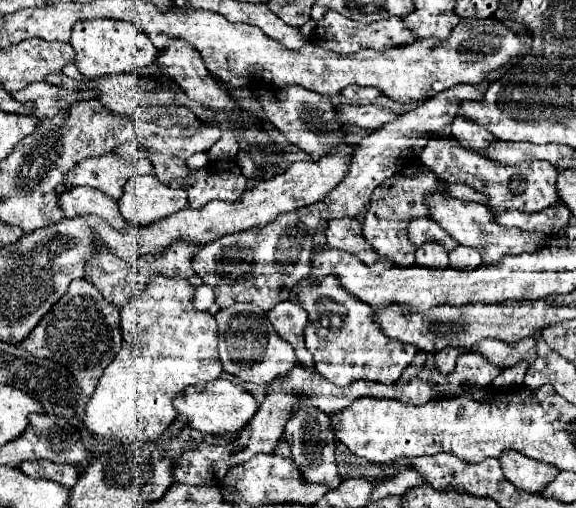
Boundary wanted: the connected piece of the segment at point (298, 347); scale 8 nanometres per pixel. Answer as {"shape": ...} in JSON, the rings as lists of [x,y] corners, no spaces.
{"shape":[[[283,301],[275,305],[273,311],[269,311],[269,321],[275,327],[275,331],[293,345],[299,363],[305,365],[307,369],[313,369],[313,357],[305,347],[305,339],[303,339],[303,331],[309,321],[307,311],[291,301]]]}

